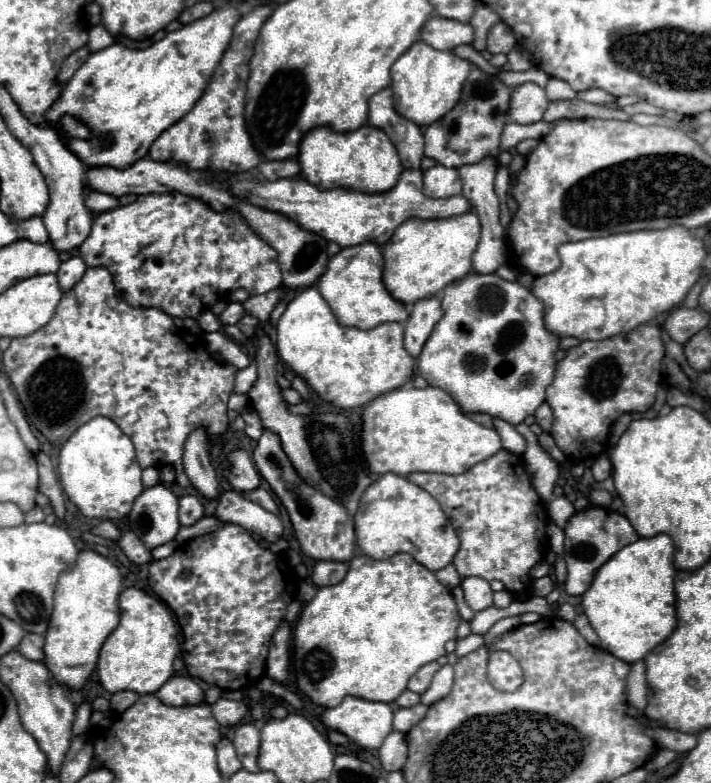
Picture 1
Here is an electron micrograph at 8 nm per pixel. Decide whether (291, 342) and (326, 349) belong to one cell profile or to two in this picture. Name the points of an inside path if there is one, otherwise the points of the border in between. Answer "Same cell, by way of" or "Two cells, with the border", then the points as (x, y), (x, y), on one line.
Same cell, by way of (301, 341)

